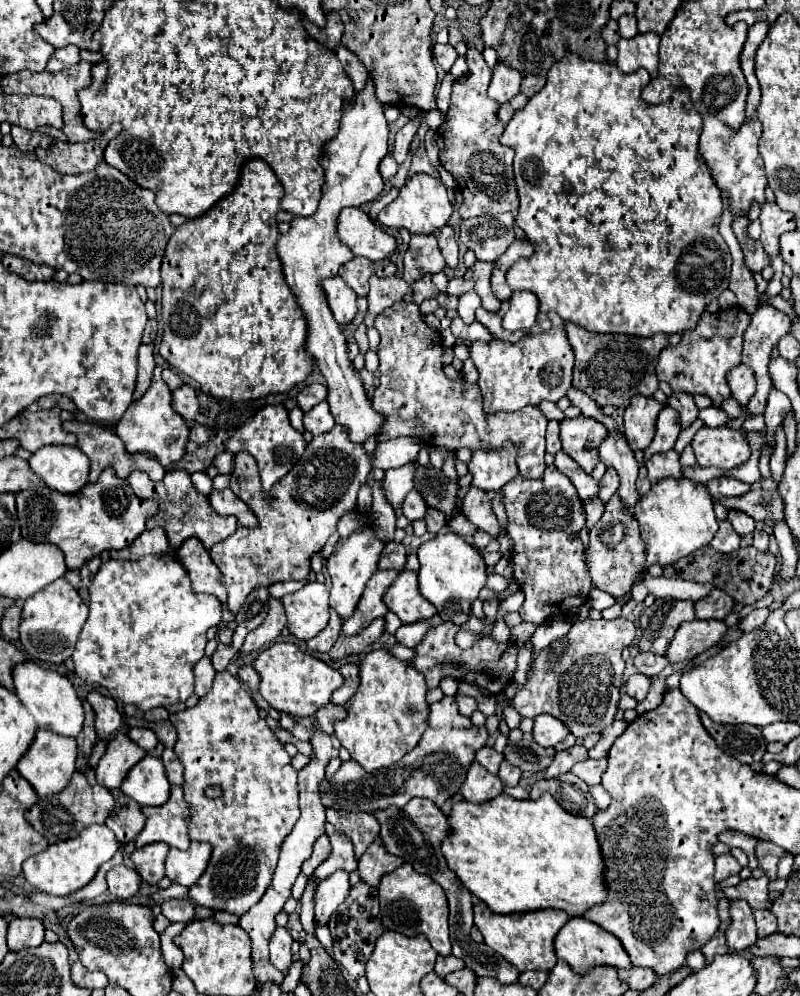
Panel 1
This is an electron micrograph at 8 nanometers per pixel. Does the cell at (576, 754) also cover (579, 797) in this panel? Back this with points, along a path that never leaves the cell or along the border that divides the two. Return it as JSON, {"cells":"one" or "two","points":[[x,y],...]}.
{"cells":"two","points":[[544,778],[557,778],[558,776],[561,776],[562,774],[567,774],[571,771]]}

